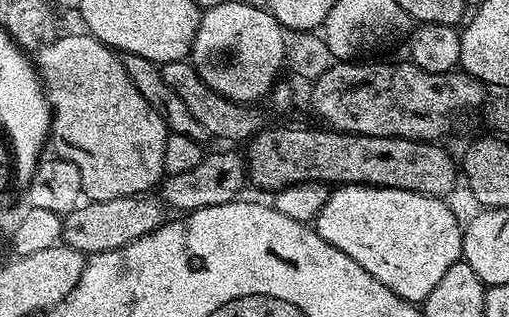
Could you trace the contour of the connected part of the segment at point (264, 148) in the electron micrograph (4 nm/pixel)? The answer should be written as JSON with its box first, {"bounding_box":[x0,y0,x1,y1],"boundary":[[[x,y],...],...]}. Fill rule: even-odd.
{"bounding_box":[247,127,459,199],"boundary":[[[328,127],[317,129],[269,129],[262,128],[248,142],[247,148],[247,177],[261,189],[276,191],[308,181],[323,181],[330,186],[339,185],[378,185],[391,187],[403,191],[415,191],[423,195],[431,195],[442,199],[448,198],[449,192],[459,185],[459,165],[449,158],[445,149],[440,149],[440,144],[428,141],[412,141],[402,137],[358,137],[355,133],[338,133]]]}

